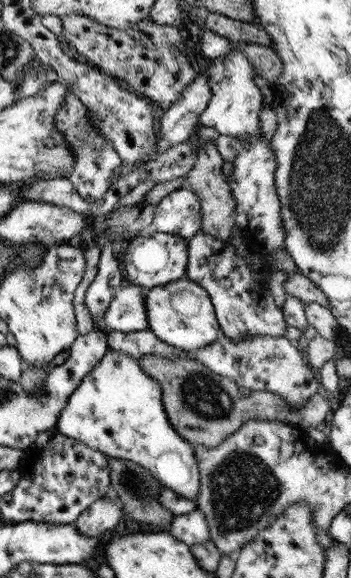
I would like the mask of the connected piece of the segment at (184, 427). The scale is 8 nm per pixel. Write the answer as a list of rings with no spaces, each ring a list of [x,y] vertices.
[[[144,354],[139,363],[144,372],[160,383],[162,402],[170,425],[192,445],[217,447],[244,423],[254,419],[278,420],[288,425],[294,424],[306,432],[312,424],[320,424],[330,410],[328,399],[322,393],[316,393],[301,406],[288,406],[282,398],[268,391],[254,391],[244,397],[232,379],[212,372],[196,359],[180,356],[161,358],[155,354]]]

